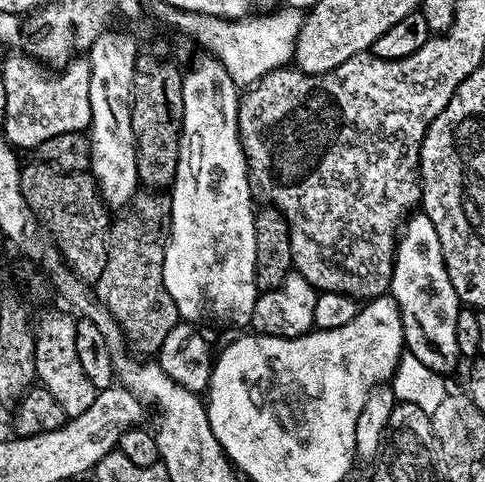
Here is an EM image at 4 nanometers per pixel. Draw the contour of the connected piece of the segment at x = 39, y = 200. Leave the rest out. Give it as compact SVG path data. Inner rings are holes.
M32 161L22 164L21 193L44 228L51 230L50 238L57 248L62 262L71 263L70 270L83 279L98 279L107 260L108 208L99 198L99 188L90 174L66 175L47 163ZM55 238L55 239L54 239Z

